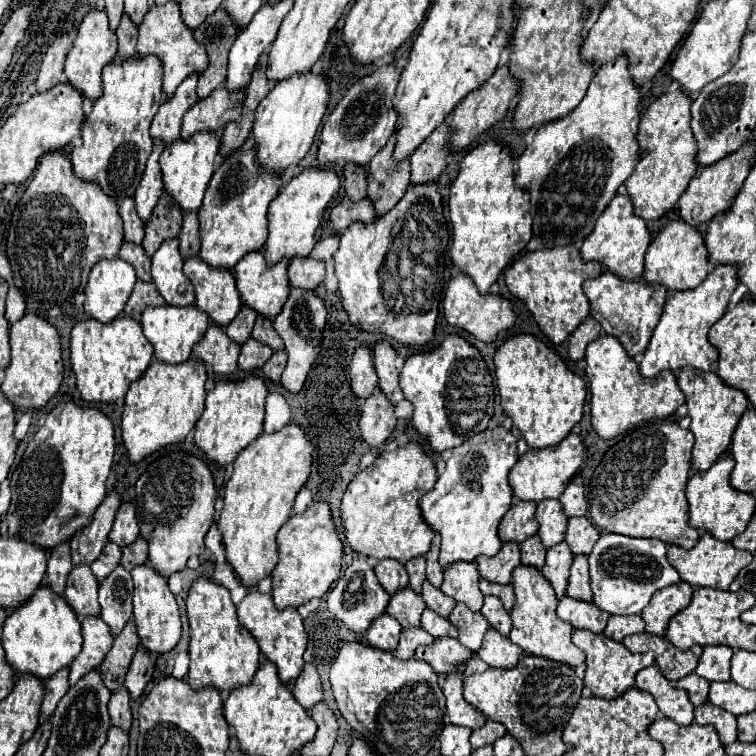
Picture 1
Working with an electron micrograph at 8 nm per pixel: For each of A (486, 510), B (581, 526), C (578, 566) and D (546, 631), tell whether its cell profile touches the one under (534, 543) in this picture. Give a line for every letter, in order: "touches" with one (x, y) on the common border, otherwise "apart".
A: apart
B: apart
C: apart
D: touches (531, 566)

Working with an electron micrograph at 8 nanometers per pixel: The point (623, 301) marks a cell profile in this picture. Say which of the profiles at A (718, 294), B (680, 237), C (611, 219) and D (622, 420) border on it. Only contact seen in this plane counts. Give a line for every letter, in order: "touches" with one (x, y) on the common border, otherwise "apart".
A: touches (657, 323)
B: touches (656, 283)
C: touches (620, 276)
D: touches (620, 343)

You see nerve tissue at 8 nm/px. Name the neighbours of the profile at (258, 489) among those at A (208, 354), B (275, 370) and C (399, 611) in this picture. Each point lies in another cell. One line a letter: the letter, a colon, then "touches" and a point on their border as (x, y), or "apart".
A: apart
B: apart
C: apart

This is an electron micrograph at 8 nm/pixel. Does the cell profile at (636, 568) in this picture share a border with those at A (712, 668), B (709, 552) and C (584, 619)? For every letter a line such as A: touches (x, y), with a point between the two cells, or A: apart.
A: apart
B: touches (672, 565)
C: touches (600, 607)

